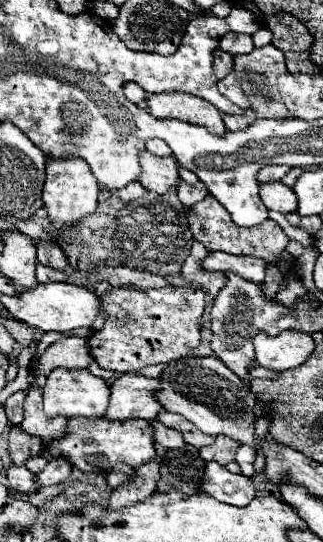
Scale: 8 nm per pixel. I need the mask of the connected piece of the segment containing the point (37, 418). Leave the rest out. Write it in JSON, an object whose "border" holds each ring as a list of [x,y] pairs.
{"border":[[[29,388],[23,408],[25,408],[25,418],[21,422],[21,430],[25,430],[29,436],[39,438],[45,446],[49,442],[55,442],[55,440],[67,436],[65,418],[45,418],[41,390]]]}

